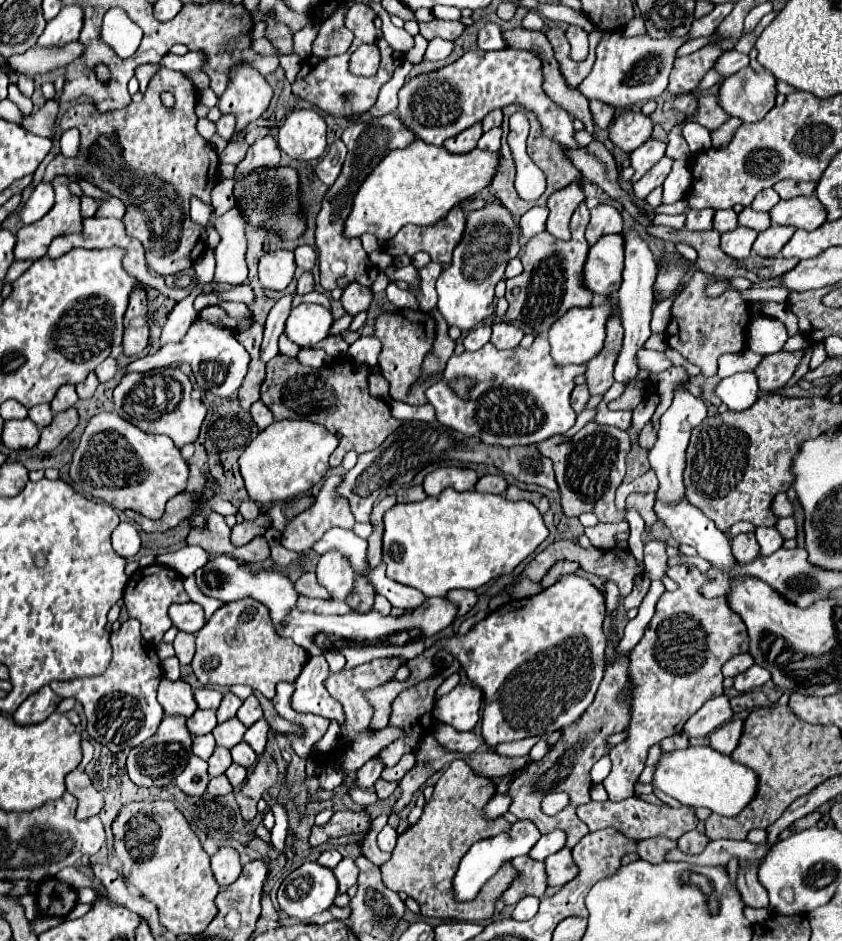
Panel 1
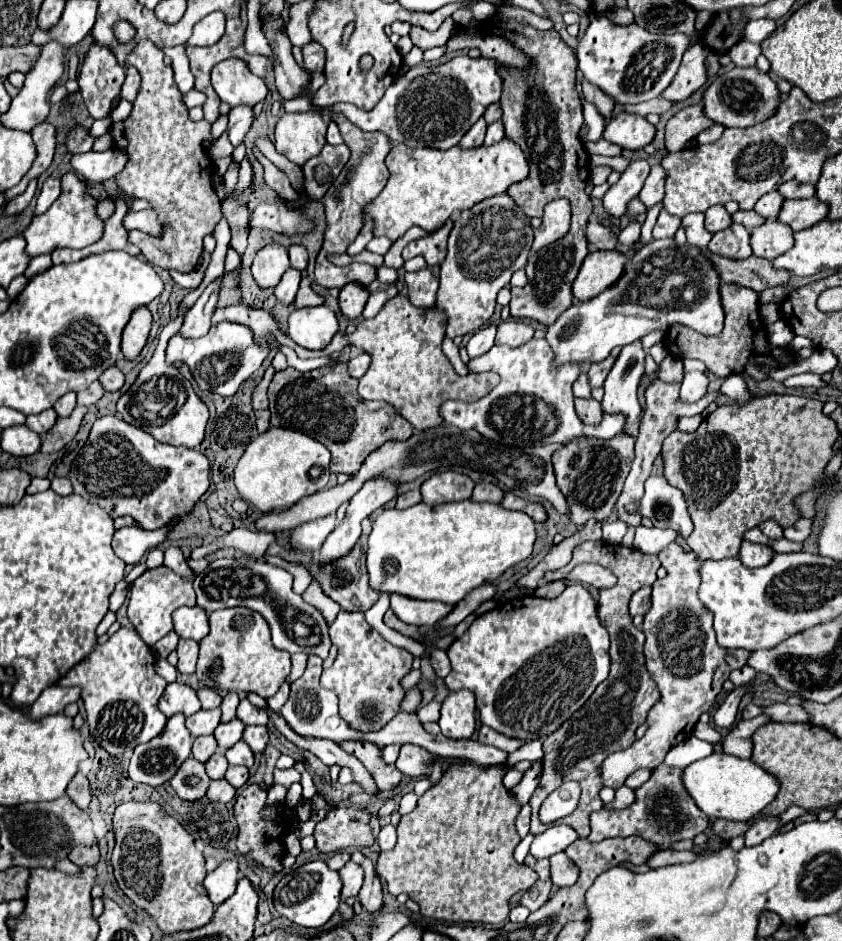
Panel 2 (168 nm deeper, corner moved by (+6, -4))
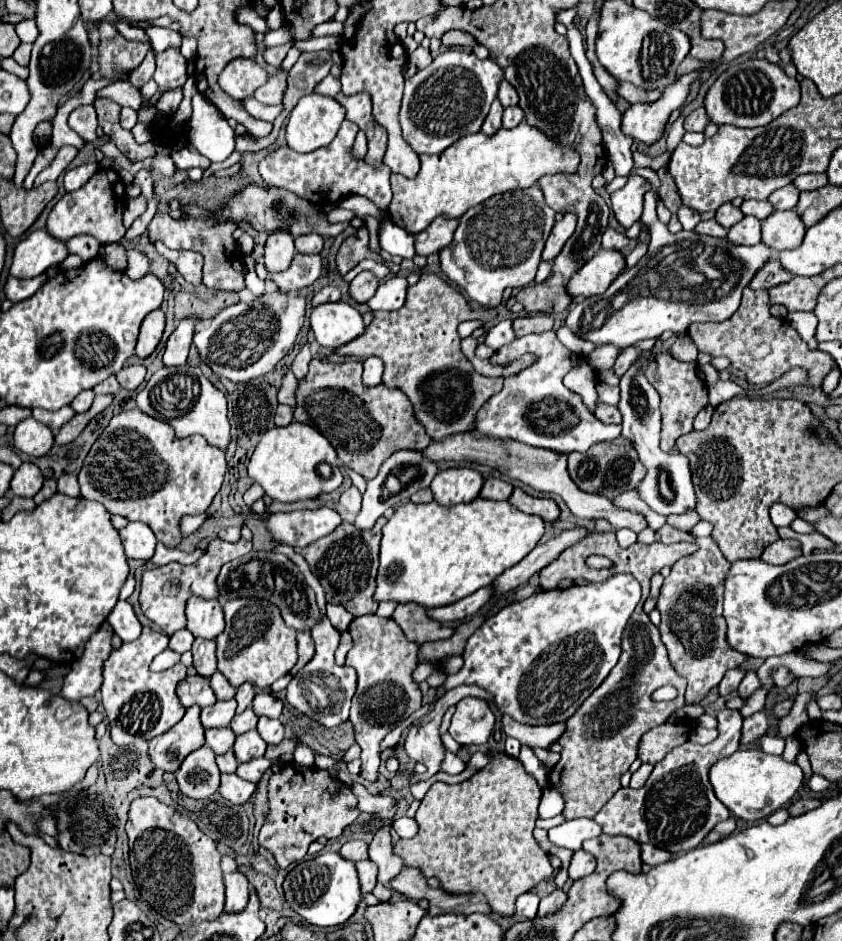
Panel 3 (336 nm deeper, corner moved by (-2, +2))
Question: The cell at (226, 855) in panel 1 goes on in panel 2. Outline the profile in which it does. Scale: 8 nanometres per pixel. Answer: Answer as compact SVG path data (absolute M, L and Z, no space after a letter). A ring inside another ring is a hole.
M225 860L217 870L209 872L205 876L205 888L209 892L209 898L215 906L223 904L229 896L233 896L235 888L239 882L237 874L237 862L235 860Z

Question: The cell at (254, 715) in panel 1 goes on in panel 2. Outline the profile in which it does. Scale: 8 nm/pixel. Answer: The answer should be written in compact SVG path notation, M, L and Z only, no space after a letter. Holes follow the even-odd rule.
M247 698L241 700L241 704L237 708L237 718L243 720L243 724L267 724L269 722L267 710L253 706Z

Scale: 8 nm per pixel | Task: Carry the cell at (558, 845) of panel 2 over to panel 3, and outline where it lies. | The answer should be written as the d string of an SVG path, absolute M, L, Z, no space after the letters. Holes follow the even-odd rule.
M575 818L565 820L563 824L549 830L549 840L555 846L567 848L567 850L579 850L581 844L589 838L595 838L601 834L601 828L595 820L589 818Z

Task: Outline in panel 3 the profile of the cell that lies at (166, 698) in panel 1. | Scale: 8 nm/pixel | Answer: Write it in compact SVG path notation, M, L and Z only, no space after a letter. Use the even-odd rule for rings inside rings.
M187 676L177 684L177 698L181 702L181 706L189 708L189 706L213 706L217 702L209 680L203 676Z

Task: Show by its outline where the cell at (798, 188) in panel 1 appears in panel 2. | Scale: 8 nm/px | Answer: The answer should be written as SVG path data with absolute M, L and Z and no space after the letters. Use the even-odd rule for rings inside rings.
M785 182L779 186L779 192L785 198L811 198L811 196L815 196L815 186L799 184L799 182Z

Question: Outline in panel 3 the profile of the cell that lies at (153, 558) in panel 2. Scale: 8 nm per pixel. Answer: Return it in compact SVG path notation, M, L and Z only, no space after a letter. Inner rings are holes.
M135 408L123 410L109 420L107 428L91 446L77 478L83 498L101 502L111 514L121 514L129 520L145 522L161 544L165 544L167 548L175 548L181 542L179 518L183 514L203 514L209 508L213 496L219 492L225 472L227 460L221 448L207 444L201 436L189 436L185 440L179 440L171 426Z

